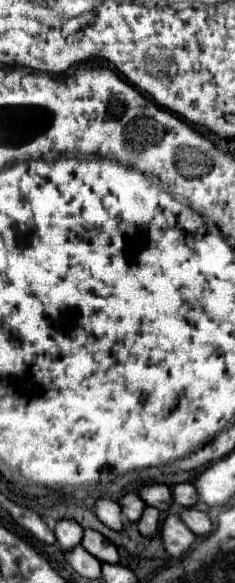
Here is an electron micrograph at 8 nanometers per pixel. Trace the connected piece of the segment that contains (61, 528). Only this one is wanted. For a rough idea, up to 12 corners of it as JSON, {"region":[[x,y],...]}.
{"region":[[58,521],[54,535],[60,549],[82,543],[84,529],[76,521]]}

